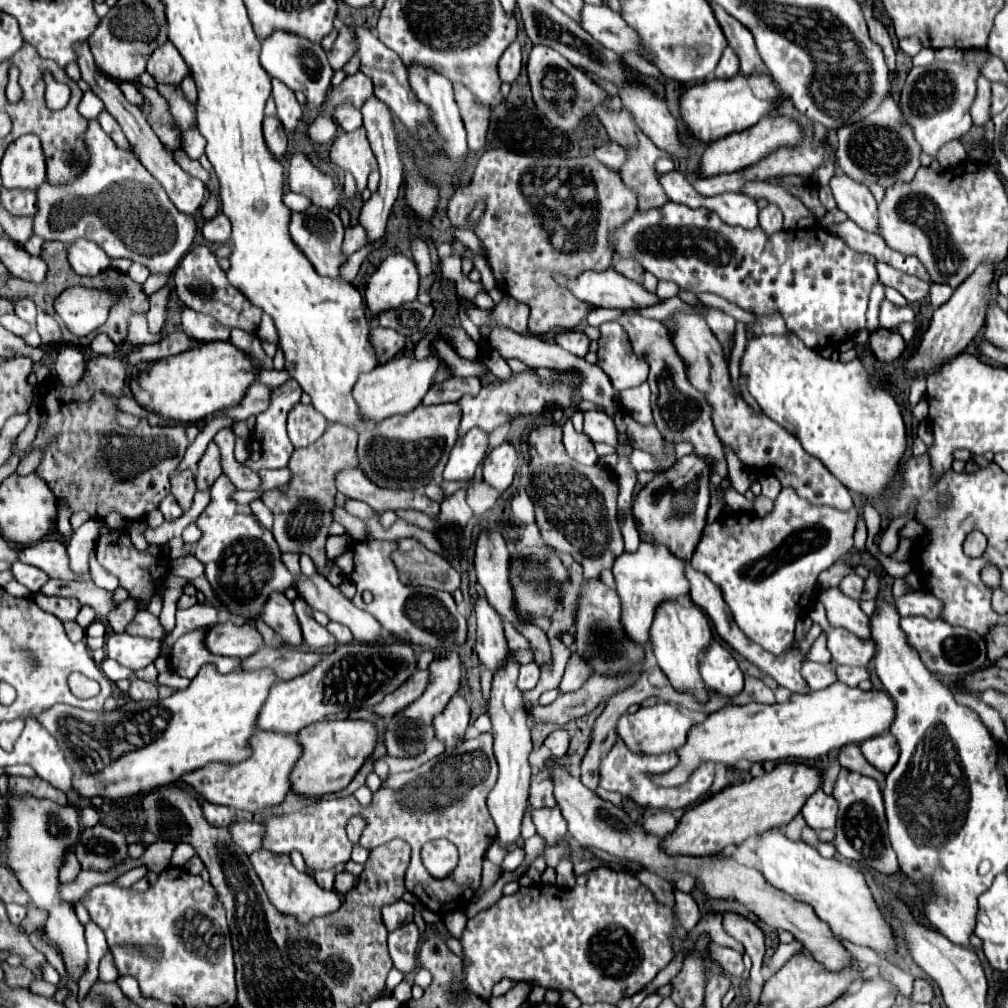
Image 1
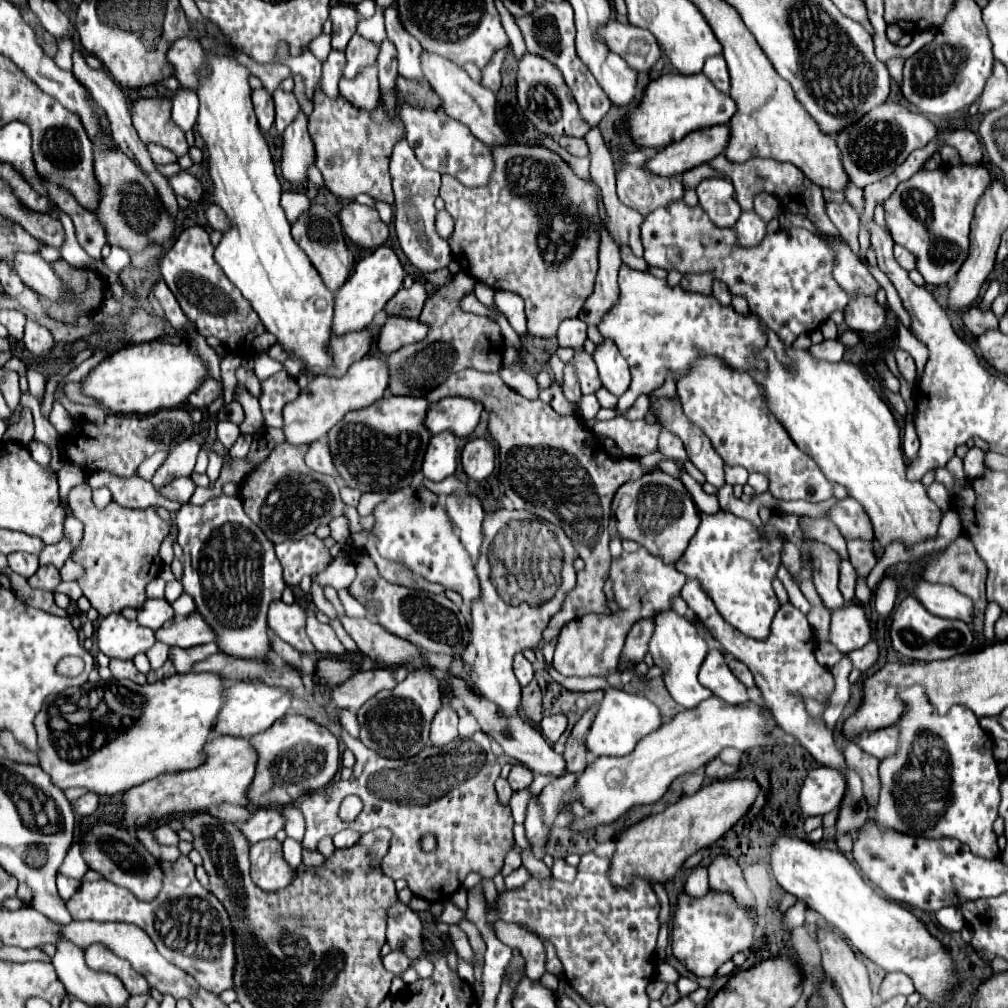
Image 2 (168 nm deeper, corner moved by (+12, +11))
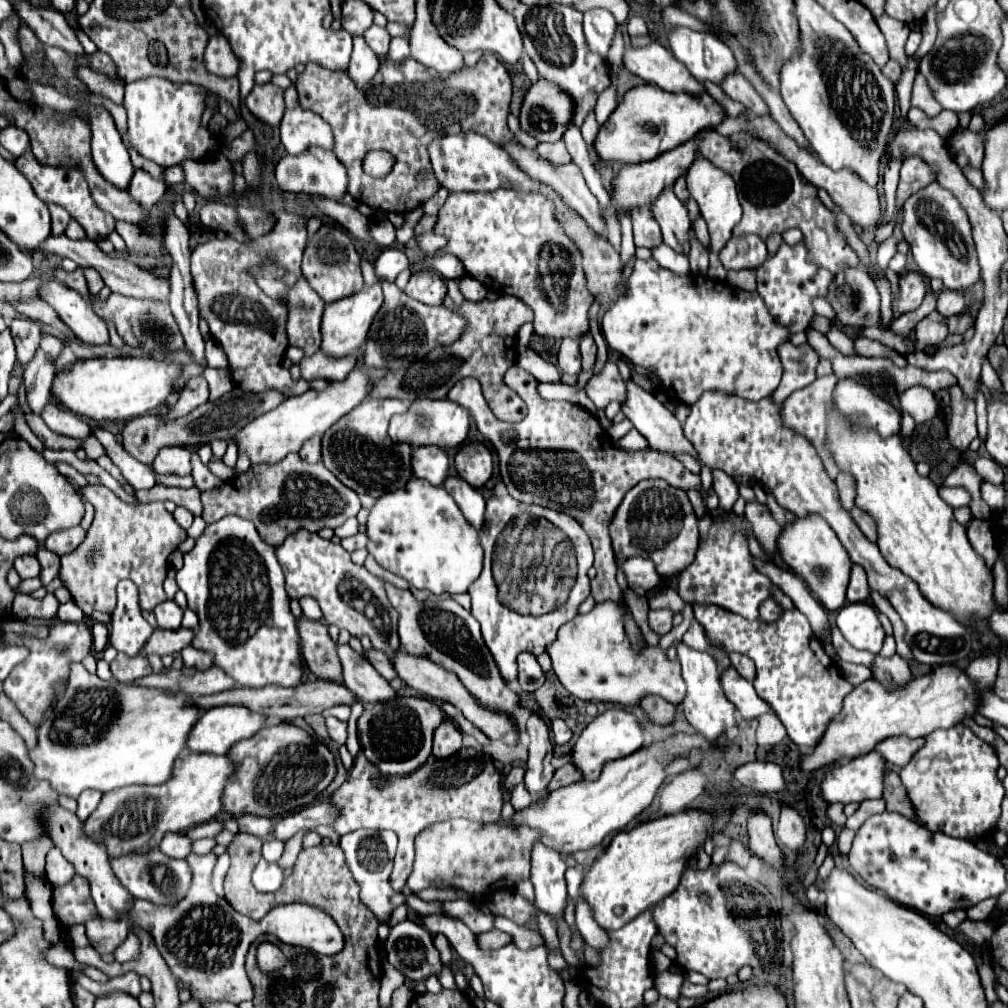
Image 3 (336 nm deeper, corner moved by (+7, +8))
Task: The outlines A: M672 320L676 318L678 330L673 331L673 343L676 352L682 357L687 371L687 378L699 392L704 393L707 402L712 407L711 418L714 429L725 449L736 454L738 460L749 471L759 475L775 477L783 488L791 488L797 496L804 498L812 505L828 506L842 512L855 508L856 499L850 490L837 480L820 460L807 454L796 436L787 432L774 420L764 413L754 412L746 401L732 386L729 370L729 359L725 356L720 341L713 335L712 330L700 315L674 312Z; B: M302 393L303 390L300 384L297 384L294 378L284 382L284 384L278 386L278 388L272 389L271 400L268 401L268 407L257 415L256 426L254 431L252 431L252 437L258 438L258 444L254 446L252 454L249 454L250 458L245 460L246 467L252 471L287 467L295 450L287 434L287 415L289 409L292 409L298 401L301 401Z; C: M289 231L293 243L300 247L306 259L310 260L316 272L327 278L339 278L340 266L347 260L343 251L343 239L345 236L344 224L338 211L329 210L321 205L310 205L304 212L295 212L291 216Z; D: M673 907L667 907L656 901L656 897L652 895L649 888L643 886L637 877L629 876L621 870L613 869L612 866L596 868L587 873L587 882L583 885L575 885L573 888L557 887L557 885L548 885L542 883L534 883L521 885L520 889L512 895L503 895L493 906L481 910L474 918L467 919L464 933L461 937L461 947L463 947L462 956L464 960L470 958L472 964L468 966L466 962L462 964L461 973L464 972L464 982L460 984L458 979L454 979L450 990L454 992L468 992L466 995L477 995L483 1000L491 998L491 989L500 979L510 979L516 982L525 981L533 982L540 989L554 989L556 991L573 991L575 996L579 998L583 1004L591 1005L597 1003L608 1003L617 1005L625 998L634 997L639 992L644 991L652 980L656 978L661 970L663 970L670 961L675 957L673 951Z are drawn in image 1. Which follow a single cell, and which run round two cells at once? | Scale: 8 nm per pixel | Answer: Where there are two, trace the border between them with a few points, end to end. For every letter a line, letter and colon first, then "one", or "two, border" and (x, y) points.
A: one
B: one
C: one
D: one

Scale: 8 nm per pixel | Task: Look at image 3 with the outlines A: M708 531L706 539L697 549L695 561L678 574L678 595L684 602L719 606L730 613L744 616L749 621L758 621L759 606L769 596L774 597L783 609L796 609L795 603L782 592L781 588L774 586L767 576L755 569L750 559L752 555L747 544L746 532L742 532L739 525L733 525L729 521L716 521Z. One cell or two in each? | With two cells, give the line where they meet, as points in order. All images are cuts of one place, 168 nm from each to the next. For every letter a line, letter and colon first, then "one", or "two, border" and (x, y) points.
A: one

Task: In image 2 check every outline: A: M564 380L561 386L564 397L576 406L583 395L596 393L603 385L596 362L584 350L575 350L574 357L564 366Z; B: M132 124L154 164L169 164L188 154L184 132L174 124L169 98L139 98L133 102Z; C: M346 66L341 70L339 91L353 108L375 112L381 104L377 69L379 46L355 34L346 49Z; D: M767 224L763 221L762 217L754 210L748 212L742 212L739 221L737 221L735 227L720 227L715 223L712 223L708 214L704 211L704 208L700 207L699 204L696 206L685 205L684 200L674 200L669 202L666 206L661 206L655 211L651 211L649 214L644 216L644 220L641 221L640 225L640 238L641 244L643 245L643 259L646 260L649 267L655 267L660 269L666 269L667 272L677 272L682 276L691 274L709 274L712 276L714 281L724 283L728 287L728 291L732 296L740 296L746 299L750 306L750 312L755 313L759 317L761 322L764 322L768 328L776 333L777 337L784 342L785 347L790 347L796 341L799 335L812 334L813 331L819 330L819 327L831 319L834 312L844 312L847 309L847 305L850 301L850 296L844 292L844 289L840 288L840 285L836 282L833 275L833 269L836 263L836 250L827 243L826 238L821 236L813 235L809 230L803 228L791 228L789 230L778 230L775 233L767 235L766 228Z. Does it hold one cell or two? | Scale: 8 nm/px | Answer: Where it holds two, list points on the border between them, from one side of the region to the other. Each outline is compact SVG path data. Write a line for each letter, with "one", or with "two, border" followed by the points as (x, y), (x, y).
A: two, border (569, 364), (572, 366), (572, 371), (583, 394)
B: two, border (145, 143), (160, 144), (177, 157)
C: two, border (376, 64), (372, 63), (365, 67), (351, 79), (341, 78)
D: two, border (735, 227), (738, 240), (744, 245), (758, 244), (766, 233)

